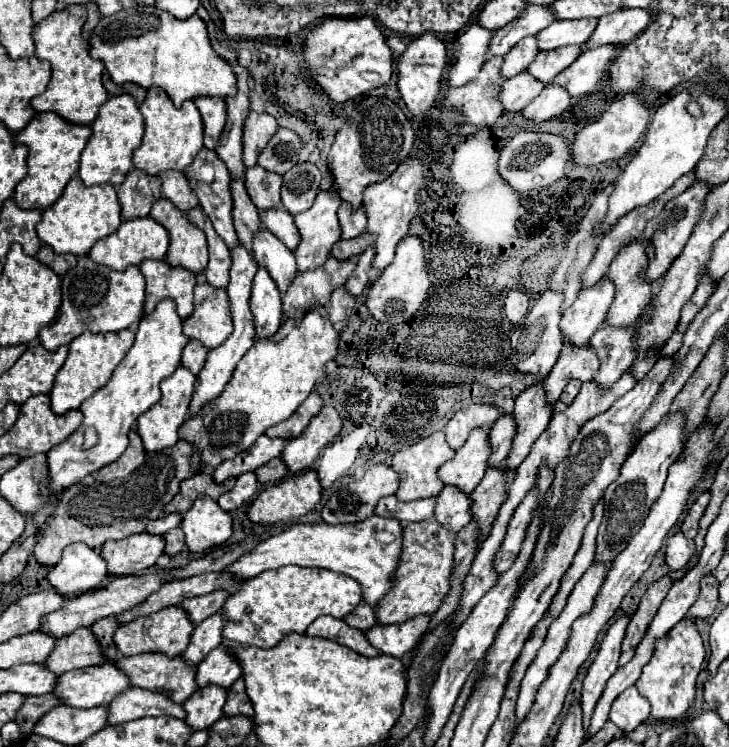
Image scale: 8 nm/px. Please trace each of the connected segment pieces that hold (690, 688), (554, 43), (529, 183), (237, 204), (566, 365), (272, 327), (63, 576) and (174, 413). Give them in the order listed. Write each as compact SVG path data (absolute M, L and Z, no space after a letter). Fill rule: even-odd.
M680 620L664 638L654 642L654 654L642 668L642 676L634 684L642 696L650 700L652 718L674 720L680 718L696 696L696 676L704 660L704 644L692 620Z
M556 20L536 34L538 50L544 52L560 46L580 46L584 44L584 40L588 40L592 28L596 28L596 20Z
M518 132L500 152L498 172L500 176L518 192L526 194L530 190L540 190L548 184L554 184L570 160L570 144L562 136L538 134L538 132Z
M238 176L232 178L230 190L232 190L232 200L234 200L232 220L234 220L236 234L238 234L240 242L252 252L252 236L260 228L258 208L252 204L252 200L250 200L246 188L244 188L244 180L242 178L238 178Z
M564 344L558 362L544 380L546 402L552 406L552 410L556 408L564 386L570 380L592 380L592 372L596 372L598 364L600 362L596 360L596 352L592 352L588 346L568 348L568 344Z
M258 268L250 308L256 320L256 340L272 336L282 324L282 300L280 290L266 268Z
M78 542L64 548L60 562L48 574L48 582L62 596L76 596L98 588L106 574L106 564L100 560L98 550Z
M182 366L176 368L176 372L162 382L162 398L160 398L160 402L156 402L148 412L138 416L136 430L138 430L140 438L142 438L142 444L144 444L146 452L158 452L158 450L174 446L178 442L178 426L186 420L192 390L194 390L194 382L196 382L196 376L192 376L192 372L184 370Z

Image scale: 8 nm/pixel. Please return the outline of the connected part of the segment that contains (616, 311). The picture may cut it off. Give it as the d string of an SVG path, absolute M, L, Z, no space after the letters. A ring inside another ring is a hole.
M634 240L632 244L624 246L616 258L612 260L608 272L606 272L606 280L610 280L614 286L616 286L616 296L614 296L614 302L606 314L606 320L604 324L606 326L616 326L616 328L622 328L622 326L628 326L628 324L634 324L634 320L642 314L644 310L644 304L648 304L648 296L652 296L652 284L644 284L640 280L640 272L644 268L644 264L648 264L648 256L644 256L644 248L638 240Z

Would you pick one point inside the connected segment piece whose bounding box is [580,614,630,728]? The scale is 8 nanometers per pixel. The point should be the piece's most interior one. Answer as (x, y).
(606, 661)

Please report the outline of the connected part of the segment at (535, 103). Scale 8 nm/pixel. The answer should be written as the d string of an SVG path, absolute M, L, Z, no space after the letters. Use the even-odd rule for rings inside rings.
M546 86L524 110L522 116L534 122L546 122L552 118L562 116L562 112L568 110L572 98L568 96L568 92L564 92L564 88L556 88L556 86Z

